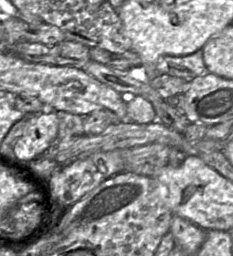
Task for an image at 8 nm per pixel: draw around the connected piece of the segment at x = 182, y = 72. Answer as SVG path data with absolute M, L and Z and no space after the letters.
M198 50L185 56L163 56L155 65L159 75L170 75L188 82L209 72L203 60L203 51Z

